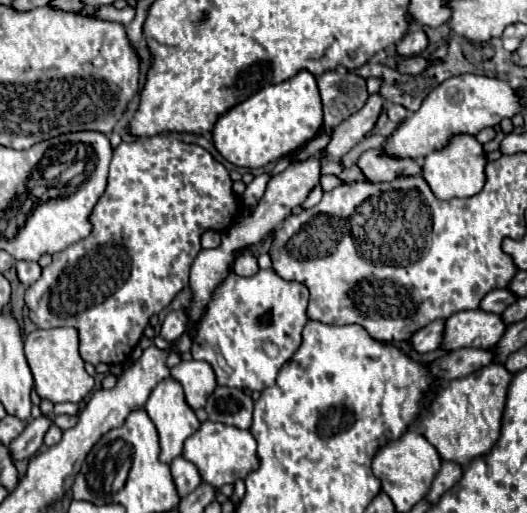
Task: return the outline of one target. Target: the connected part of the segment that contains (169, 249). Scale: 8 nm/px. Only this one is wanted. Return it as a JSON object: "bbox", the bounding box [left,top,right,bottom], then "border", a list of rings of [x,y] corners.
{"bbox":[25,135,239,365],"border":[[[155,135],[155,137],[147,137],[147,139],[137,139],[137,141],[131,141],[131,143],[121,143],[115,151],[113,151],[113,161],[111,161],[111,171],[109,171],[109,183],[107,183],[107,189],[105,193],[101,195],[101,199],[97,201],[97,205],[93,207],[91,215],[89,215],[89,221],[93,223],[93,231],[87,239],[67,247],[65,251],[59,251],[53,255],[53,263],[49,267],[43,269],[43,287],[47,289],[47,297],[49,301],[47,303],[41,303],[39,299],[33,299],[33,297],[41,297],[45,293],[39,293],[39,281],[37,285],[29,285],[27,293],[25,293],[25,305],[29,307],[29,319],[41,327],[41,329],[51,329],[51,327],[73,327],[77,329],[79,333],[79,353],[83,357],[83,361],[91,363],[91,365],[97,365],[97,363],[107,363],[107,365],[121,365],[129,359],[133,347],[139,343],[139,339],[143,337],[143,331],[147,327],[147,319],[155,313],[161,313],[173,299],[175,295],[187,287],[189,283],[189,269],[191,269],[191,263],[193,259],[197,257],[197,253],[201,251],[201,243],[199,243],[199,237],[203,231],[207,229],[217,229],[217,231],[223,231],[227,229],[233,221],[235,221],[235,215],[239,213],[239,199],[233,195],[231,191],[231,177],[227,173],[227,169],[217,163],[209,151],[205,151],[203,147],[197,147],[197,145],[189,145],[189,143],[183,143],[179,141],[177,137],[173,135]]]}

